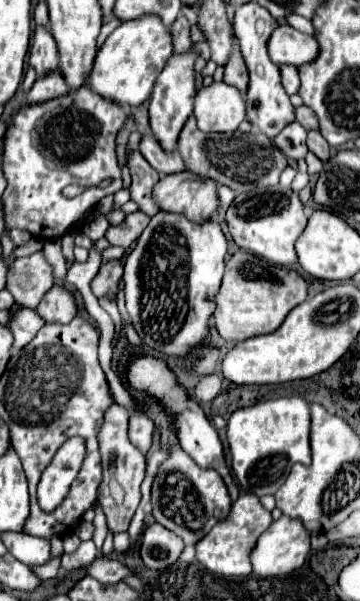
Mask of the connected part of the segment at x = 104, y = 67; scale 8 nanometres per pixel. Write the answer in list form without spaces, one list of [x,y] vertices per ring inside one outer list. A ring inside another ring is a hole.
[[[158,16],[122,22],[98,48],[94,66],[86,78],[86,86],[90,86],[90,90],[94,90],[104,100],[112,100],[120,106],[140,106],[150,96],[152,86],[170,56],[170,30],[158,20]]]

